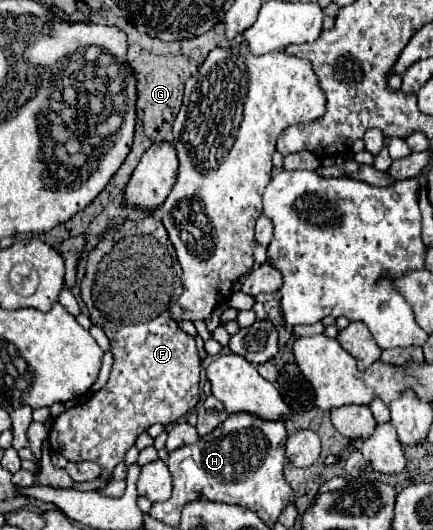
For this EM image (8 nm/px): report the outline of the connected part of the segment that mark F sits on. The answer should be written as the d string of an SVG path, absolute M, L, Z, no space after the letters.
M147 215L141 221L127 221L115 233L109 227L105 239L89 253L87 273L81 283L81 297L89 309L93 325L101 327L111 341L113 369L107 385L91 395L85 403L75 405L55 417L49 431L51 451L63 455L67 461L95 461L103 469L103 477L109 477L113 467L123 461L135 439L155 423L175 423L187 415L199 401L199 353L195 339L183 333L169 315L169 301L181 293L179 285L181 267L167 239L163 223L155 215Z

